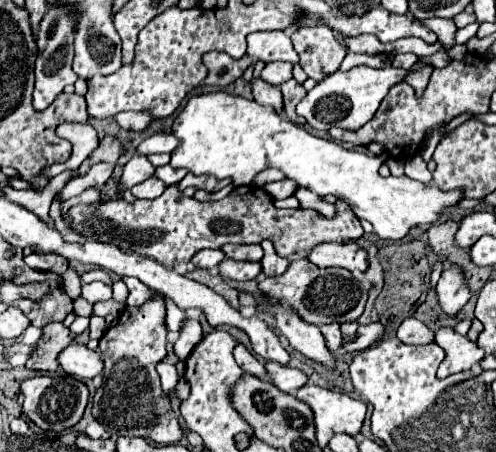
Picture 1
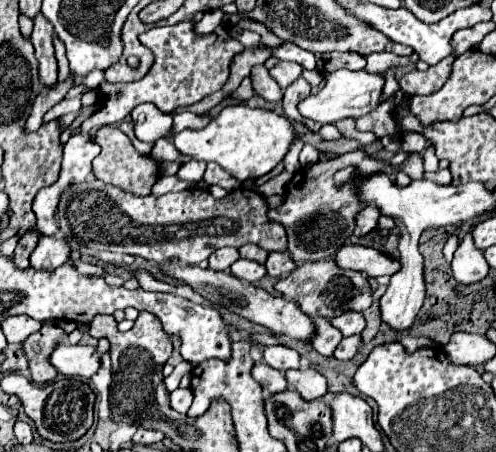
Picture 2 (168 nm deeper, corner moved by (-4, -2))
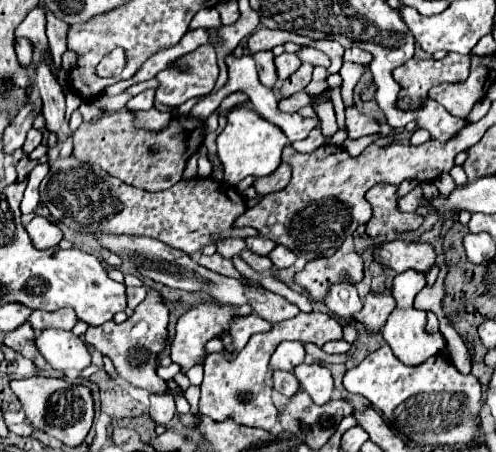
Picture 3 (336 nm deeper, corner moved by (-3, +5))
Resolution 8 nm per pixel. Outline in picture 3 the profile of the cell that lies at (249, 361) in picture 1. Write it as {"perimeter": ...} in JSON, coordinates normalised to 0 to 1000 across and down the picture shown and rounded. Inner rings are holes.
{"perimeter":[[[550,821],[550,861],[571,869],[575,878],[591,878],[607,852],[603,843],[595,838],[591,825],[579,825],[579,821]]]}

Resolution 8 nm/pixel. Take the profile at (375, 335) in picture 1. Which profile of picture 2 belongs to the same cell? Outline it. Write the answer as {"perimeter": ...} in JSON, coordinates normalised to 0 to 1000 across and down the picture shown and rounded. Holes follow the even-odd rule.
{"perimeter":[[[706,743],[706,748],[694,748],[690,761],[677,770],[673,792],[681,792],[681,796],[710,796],[710,792],[722,783],[726,765],[730,765],[730,743]]]}

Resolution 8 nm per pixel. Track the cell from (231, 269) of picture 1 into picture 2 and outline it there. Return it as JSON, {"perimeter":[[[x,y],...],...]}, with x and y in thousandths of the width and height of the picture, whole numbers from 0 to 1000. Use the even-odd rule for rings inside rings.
{"perimeter":[[[476,575],[468,588],[464,588],[464,602],[484,615],[484,619],[496,619],[496,624],[520,624],[532,606],[536,606],[536,593],[524,588],[520,580],[508,580],[508,575]]]}

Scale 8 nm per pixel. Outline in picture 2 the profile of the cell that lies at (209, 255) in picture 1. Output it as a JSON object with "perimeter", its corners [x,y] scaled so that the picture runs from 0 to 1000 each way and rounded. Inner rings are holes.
{"perimeter":[[[444,549],[444,553],[427,558],[427,566],[419,571],[419,584],[427,597],[460,597],[480,571],[484,566],[480,566],[476,549]]]}

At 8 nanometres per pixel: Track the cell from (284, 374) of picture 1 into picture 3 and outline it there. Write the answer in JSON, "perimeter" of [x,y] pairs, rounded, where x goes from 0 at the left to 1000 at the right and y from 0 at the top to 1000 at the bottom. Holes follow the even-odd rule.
{"perimeter":[[[611,803],[603,808],[595,821],[599,843],[607,847],[607,856],[627,874],[627,883],[639,896],[651,896],[659,887],[667,887],[667,869],[671,869],[671,834],[667,821],[655,808],[643,803]]]}

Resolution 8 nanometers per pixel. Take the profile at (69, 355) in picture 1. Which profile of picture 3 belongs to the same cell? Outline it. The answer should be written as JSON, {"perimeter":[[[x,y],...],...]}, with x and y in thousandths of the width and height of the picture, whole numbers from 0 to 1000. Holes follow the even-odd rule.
{"perimeter":[[[91,728],[71,746],[71,768],[115,821],[167,821],[183,808],[183,781],[175,763],[143,732]]]}

